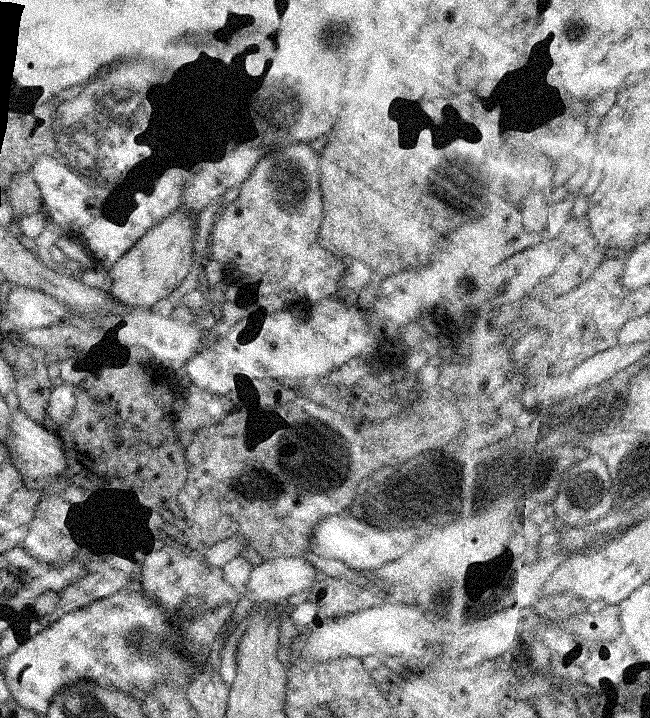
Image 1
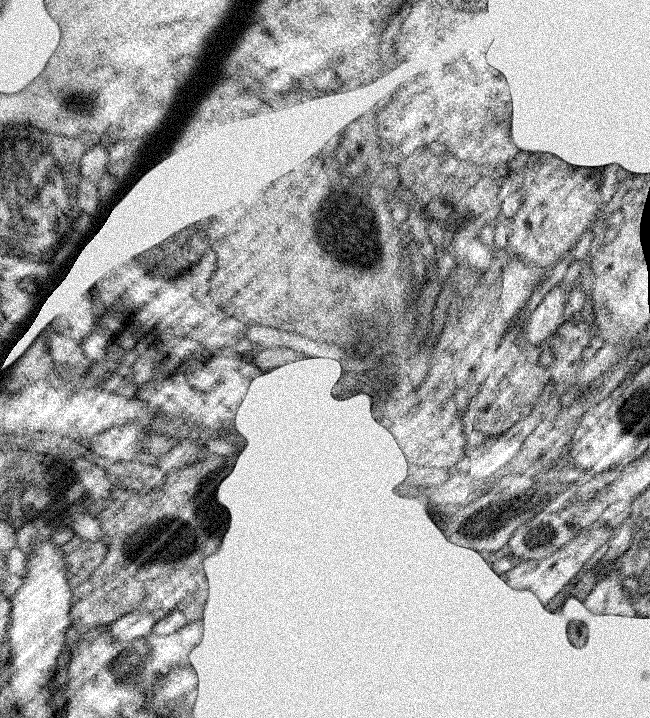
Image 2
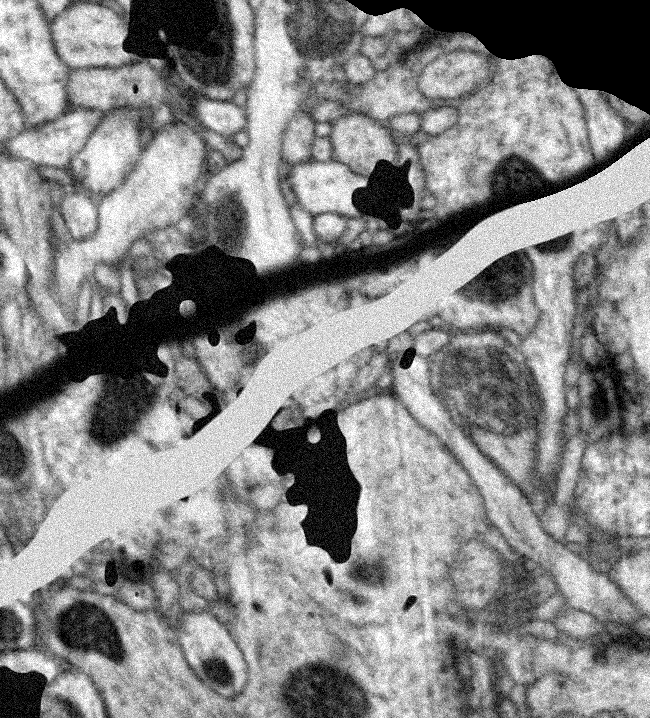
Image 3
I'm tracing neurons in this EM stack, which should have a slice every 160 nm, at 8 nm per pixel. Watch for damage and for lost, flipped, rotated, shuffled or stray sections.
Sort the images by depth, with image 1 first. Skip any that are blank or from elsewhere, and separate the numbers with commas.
1, 2, 3

